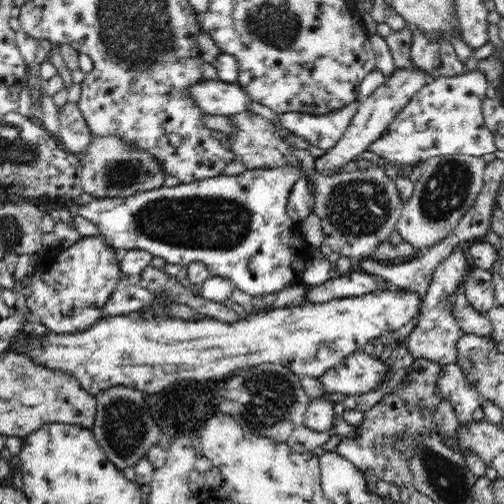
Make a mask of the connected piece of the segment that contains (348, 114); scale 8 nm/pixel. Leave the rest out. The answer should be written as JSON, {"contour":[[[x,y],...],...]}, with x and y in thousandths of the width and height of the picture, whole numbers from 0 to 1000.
{"contour":[[[698,202],[690,210],[639,230],[619,230],[597,222],[567,222],[554,228],[558,248],[587,270],[603,274],[617,290],[651,298],[679,274],[696,234],[706,226],[714,204]]]}

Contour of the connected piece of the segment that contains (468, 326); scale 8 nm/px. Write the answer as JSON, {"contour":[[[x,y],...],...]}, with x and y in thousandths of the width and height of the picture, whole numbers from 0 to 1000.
{"contour":[[[921,567],[909,571],[899,595],[899,621],[909,645],[923,663],[940,663],[948,669],[970,669],[976,643],[962,621],[944,617],[925,593]]]}

